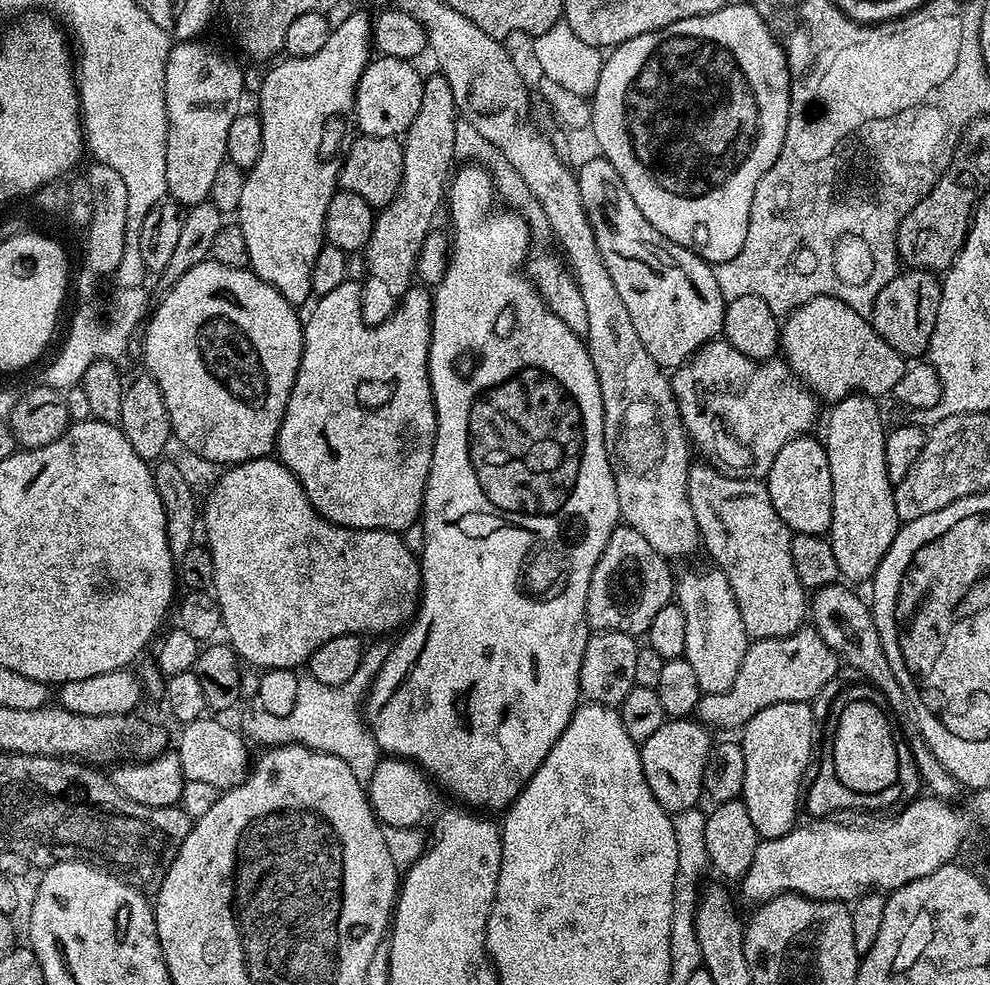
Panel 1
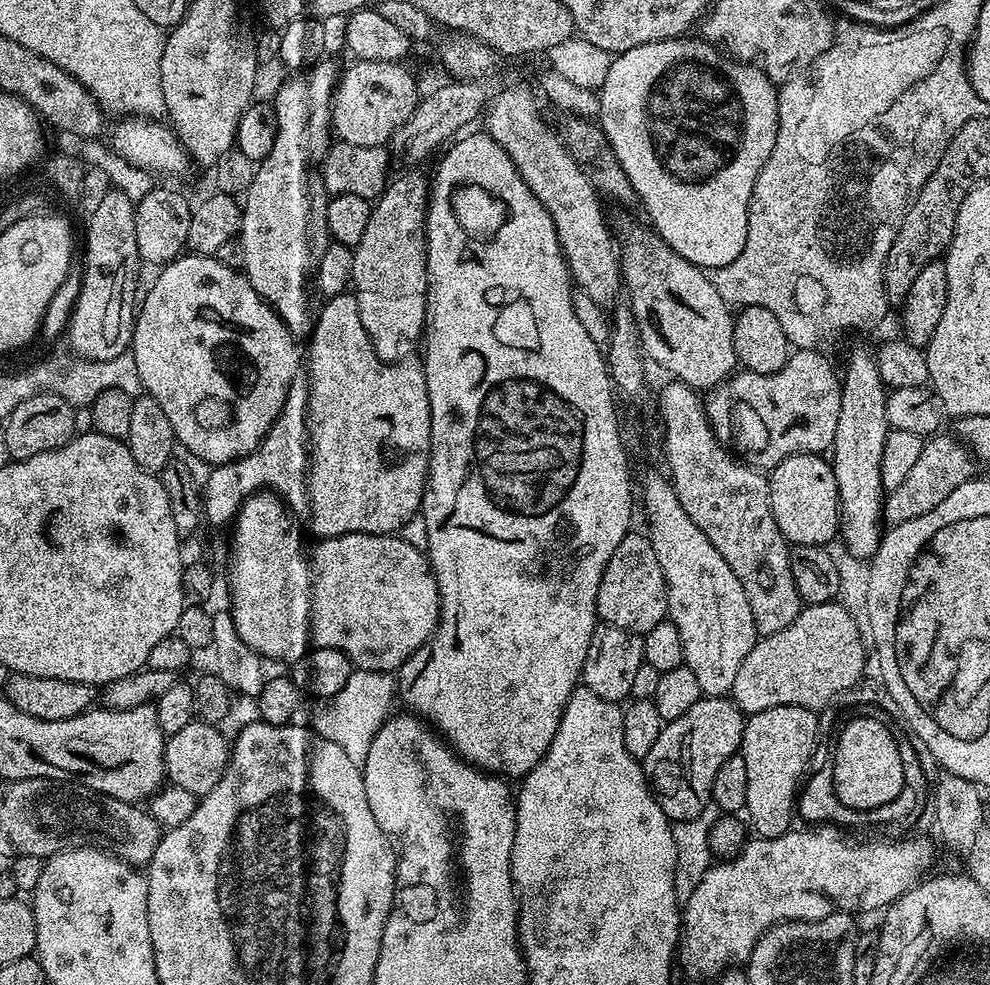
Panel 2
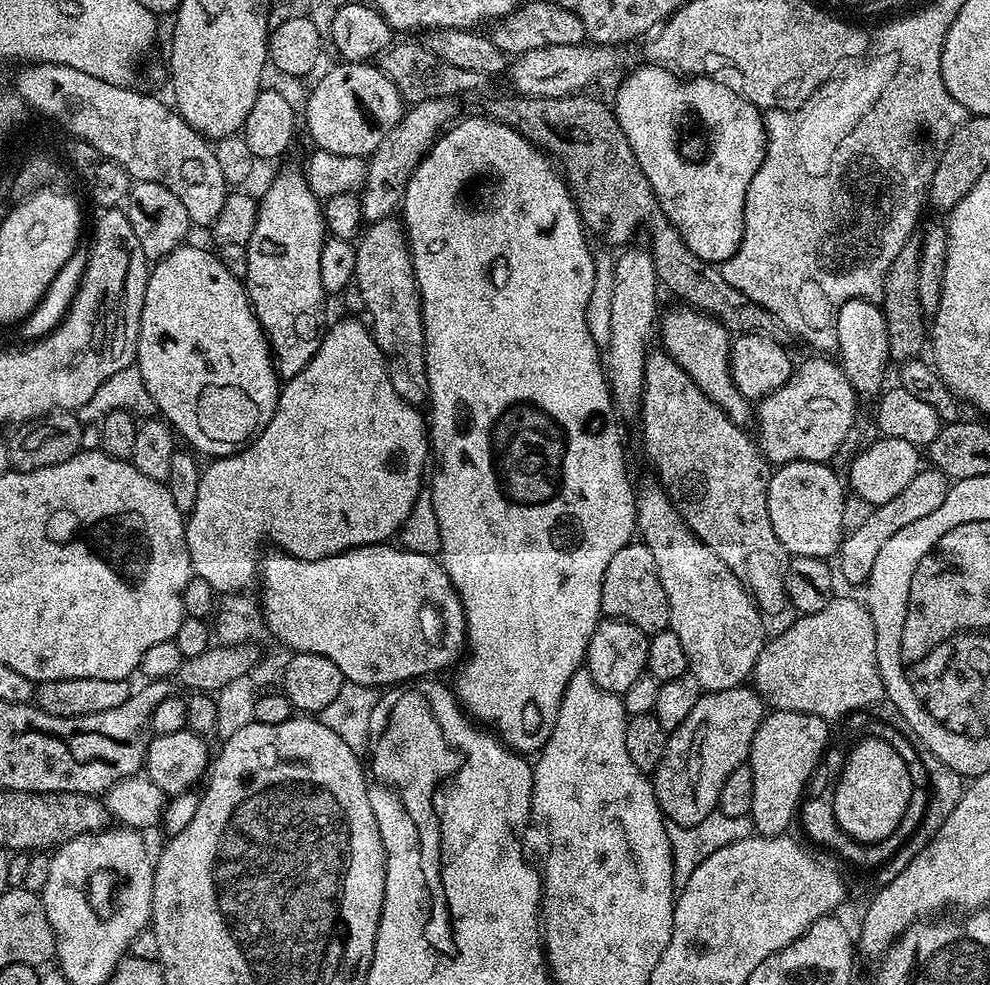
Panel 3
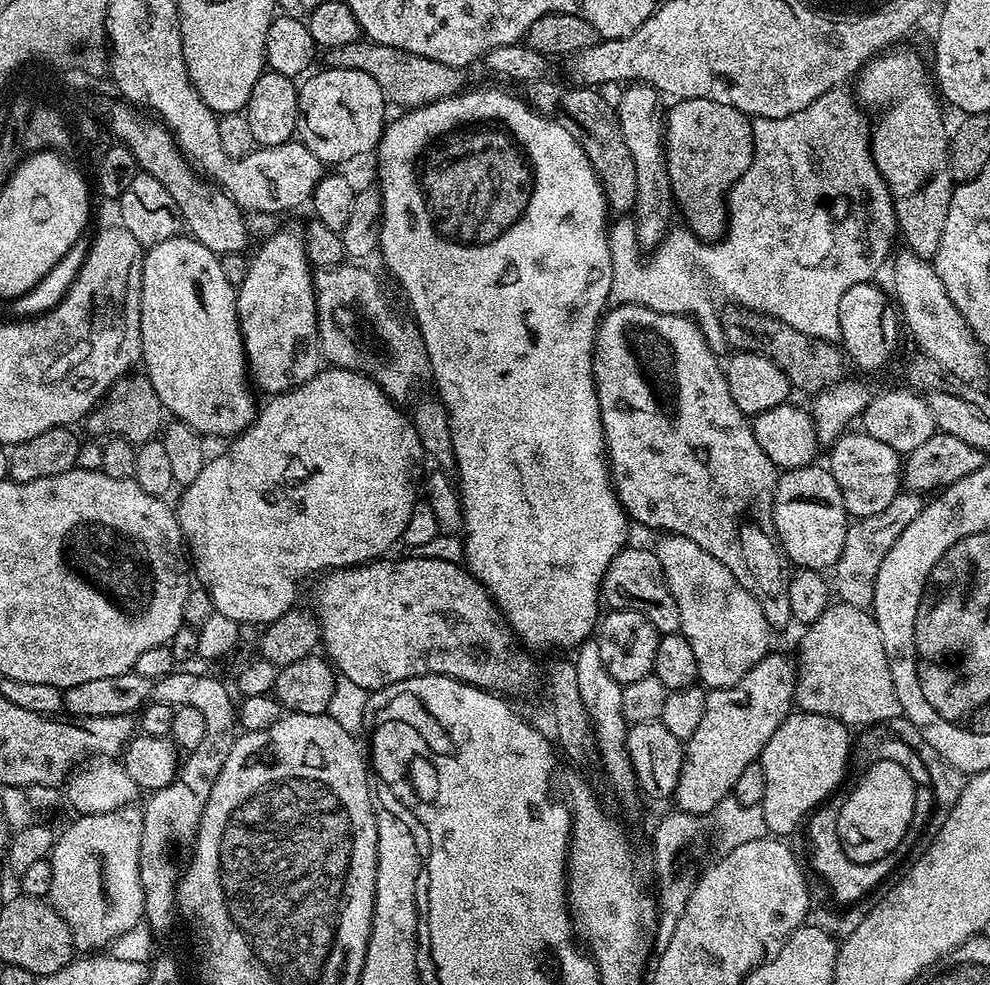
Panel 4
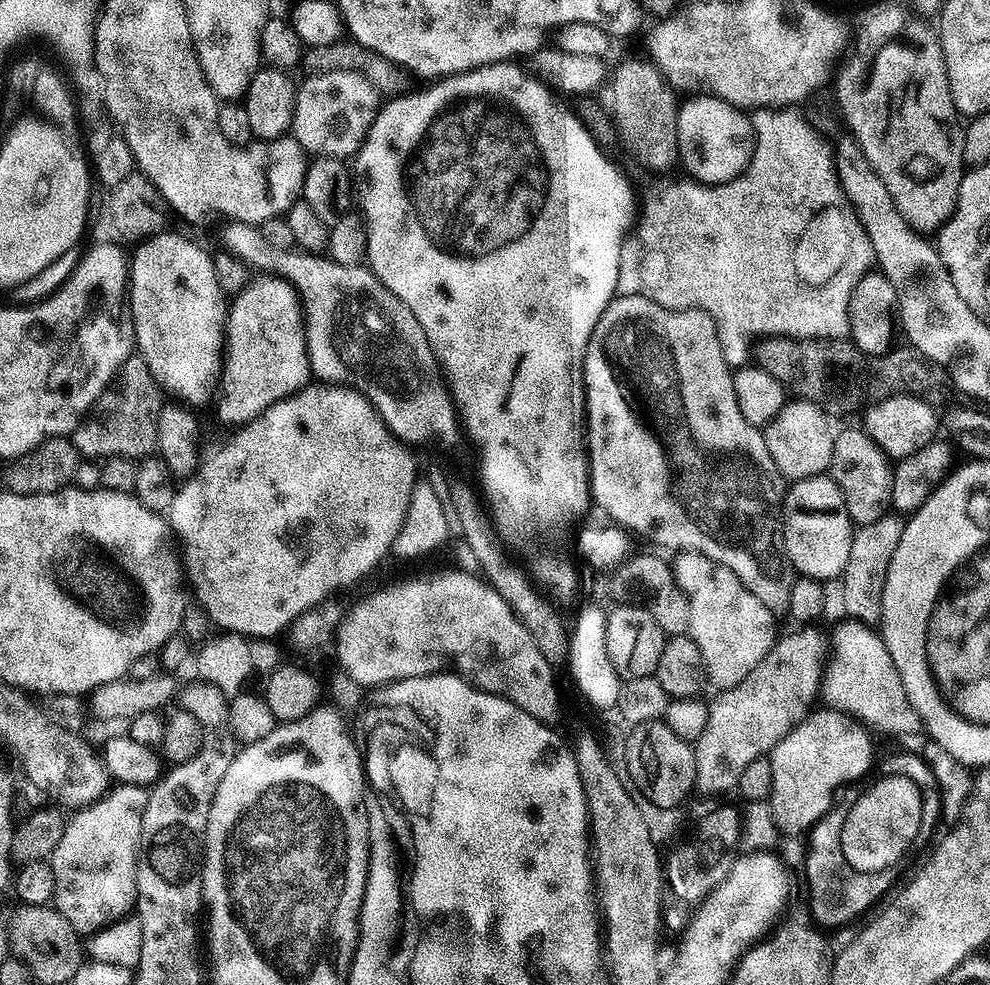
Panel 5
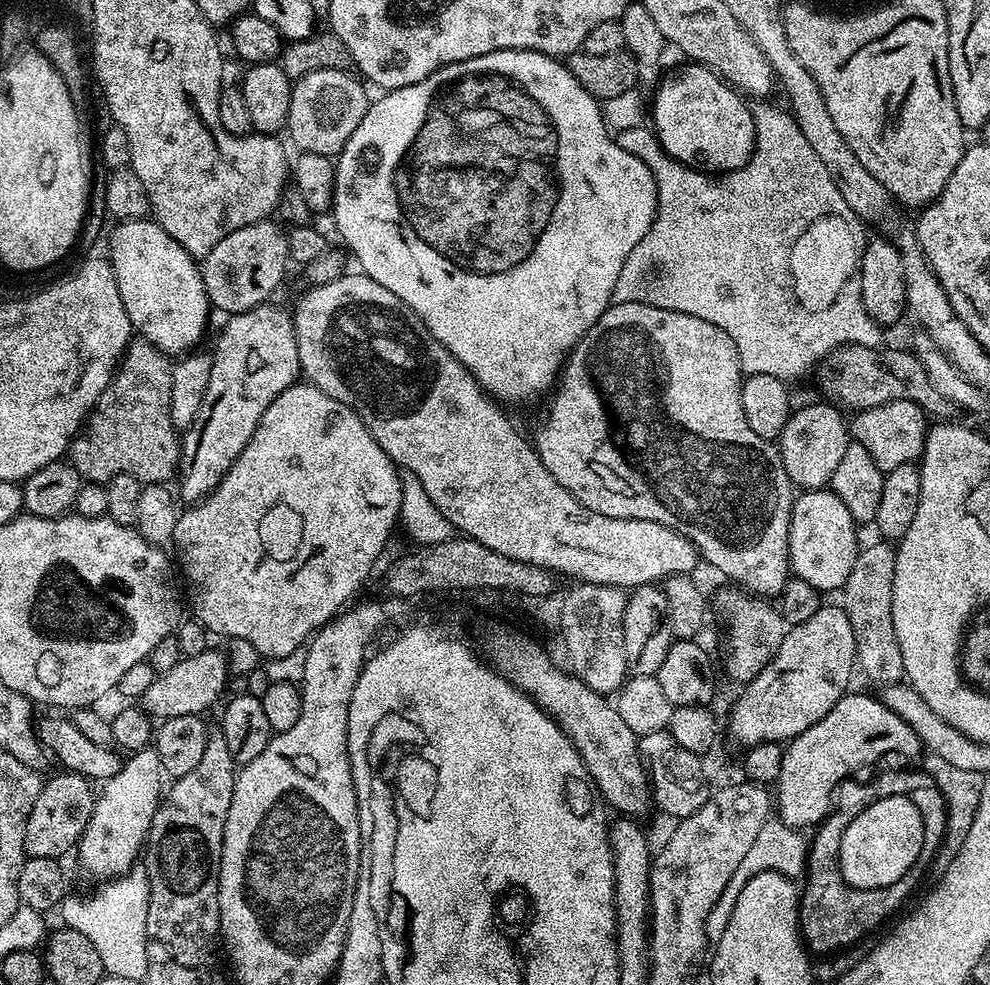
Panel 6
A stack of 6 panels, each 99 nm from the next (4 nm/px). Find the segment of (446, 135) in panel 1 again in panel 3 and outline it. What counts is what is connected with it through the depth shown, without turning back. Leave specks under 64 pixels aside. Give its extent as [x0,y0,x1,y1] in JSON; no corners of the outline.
[355,219,429,407]

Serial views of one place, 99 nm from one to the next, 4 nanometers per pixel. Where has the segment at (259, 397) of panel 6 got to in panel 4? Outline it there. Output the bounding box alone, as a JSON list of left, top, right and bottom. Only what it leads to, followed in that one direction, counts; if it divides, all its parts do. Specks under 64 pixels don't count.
[236,226,322,394]

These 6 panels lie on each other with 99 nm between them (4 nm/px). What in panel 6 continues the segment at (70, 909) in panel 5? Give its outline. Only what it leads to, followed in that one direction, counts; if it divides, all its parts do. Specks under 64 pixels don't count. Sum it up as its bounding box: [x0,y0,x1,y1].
[78,746,162,882]

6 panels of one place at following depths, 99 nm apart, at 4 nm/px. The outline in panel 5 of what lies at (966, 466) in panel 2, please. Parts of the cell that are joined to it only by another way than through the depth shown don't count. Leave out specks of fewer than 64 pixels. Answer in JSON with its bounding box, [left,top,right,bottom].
[844,514,905,626]

